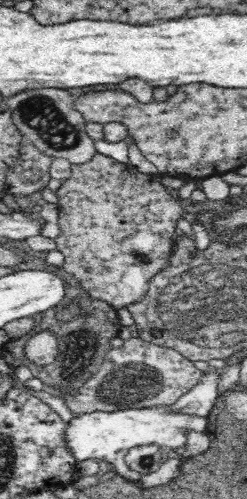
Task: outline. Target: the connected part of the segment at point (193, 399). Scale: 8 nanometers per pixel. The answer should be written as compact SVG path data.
M220 368L207 369L203 372L200 381L182 398L172 403L169 409L173 413L207 418L216 406L217 398L220 397L218 394L220 375L222 375Z

